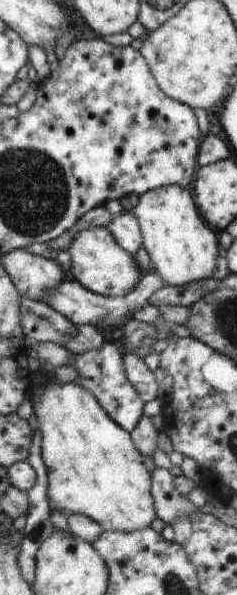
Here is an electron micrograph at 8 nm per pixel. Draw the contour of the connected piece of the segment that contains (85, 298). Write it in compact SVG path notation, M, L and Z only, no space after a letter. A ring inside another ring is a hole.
M147 272L141 277L138 285L125 296L108 297L103 296L90 290L87 290L79 281L70 277L63 281L45 300L53 310L63 313L63 316L71 321L73 325L91 324L97 327L97 324L107 324L108 326L119 326L125 324L135 311L146 305L147 299L158 290L158 288L167 285L162 281L160 276L153 272Z

